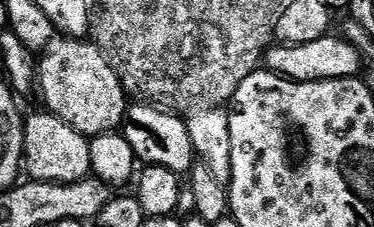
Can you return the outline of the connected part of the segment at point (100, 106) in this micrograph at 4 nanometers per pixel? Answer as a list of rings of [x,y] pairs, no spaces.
[[[56,37],[49,44],[46,53],[38,59],[39,77],[37,79],[38,97],[43,97],[43,102],[50,113],[65,120],[77,132],[81,132],[87,139],[93,139],[99,134],[110,134],[122,127],[129,109],[129,95],[123,88],[123,81],[111,67],[111,61],[104,56],[102,50],[94,41],[82,38]]]

